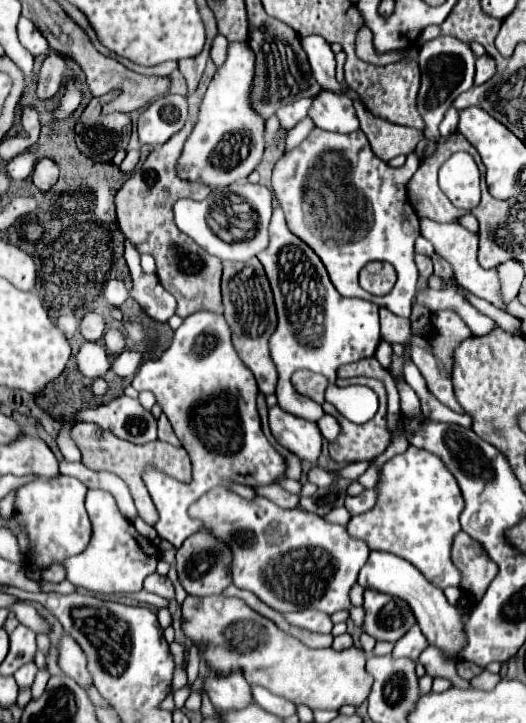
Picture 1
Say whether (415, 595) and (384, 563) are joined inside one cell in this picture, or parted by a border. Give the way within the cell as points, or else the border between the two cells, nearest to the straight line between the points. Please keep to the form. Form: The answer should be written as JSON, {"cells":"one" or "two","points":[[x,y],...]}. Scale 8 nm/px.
{"cells":"one","points":[[400,579]]}

